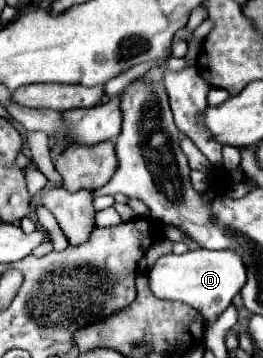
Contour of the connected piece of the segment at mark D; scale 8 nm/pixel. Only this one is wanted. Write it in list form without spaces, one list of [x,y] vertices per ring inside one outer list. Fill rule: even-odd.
[[[190,250],[186,254],[166,254],[154,262],[148,270],[148,284],[156,298],[160,300],[180,300],[196,308],[206,328],[212,326],[218,316],[228,308],[232,298],[240,292],[242,284],[246,282],[246,266],[236,252],[230,250]]]

